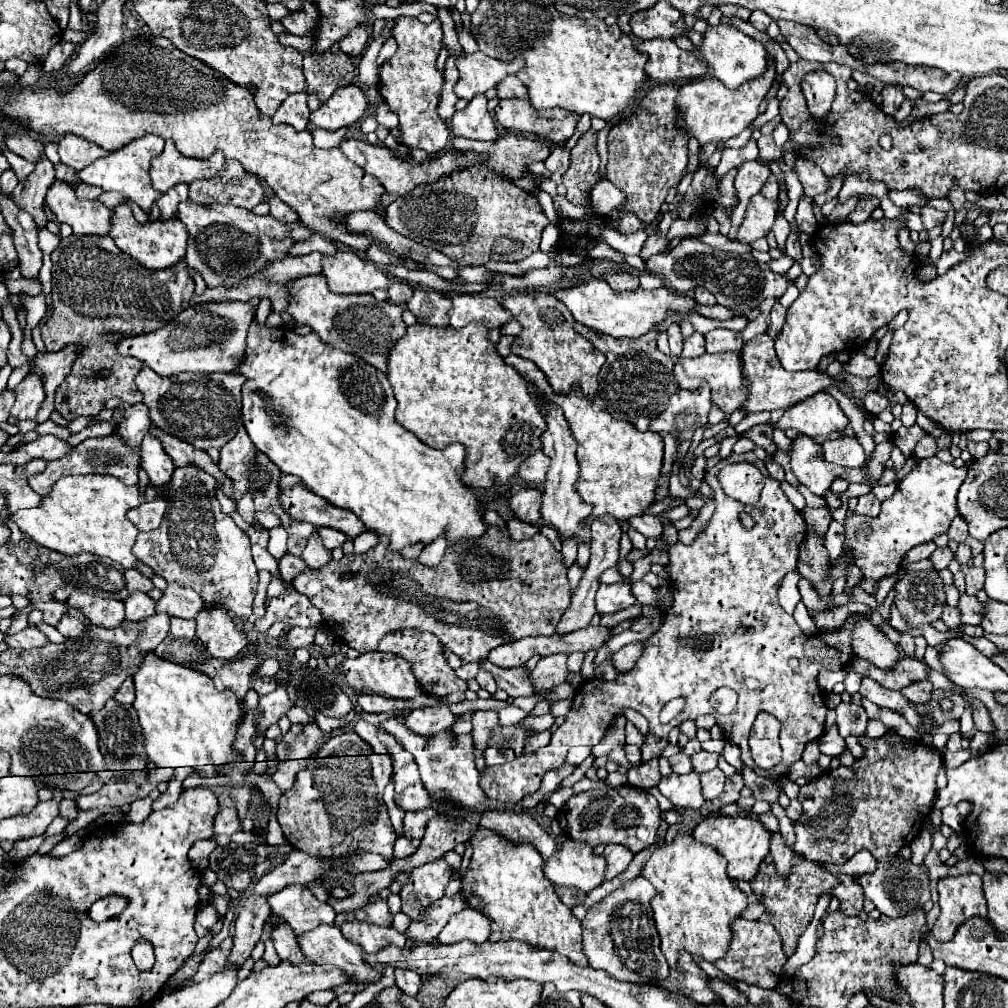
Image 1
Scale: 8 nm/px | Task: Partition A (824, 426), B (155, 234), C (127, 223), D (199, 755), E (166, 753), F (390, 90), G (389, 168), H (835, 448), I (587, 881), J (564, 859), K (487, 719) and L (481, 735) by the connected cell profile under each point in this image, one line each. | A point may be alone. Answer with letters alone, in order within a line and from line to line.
A
B C
D E
F
G
H
I J
K L

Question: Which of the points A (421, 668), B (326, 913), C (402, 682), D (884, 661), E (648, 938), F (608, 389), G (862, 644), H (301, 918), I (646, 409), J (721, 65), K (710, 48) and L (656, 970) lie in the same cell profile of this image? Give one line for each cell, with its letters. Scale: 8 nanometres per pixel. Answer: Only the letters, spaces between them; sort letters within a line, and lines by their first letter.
A
B H
C
D G
E L
F I
J K

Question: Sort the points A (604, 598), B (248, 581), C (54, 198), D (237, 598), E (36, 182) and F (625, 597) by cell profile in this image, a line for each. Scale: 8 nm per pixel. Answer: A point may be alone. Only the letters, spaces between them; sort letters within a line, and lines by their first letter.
A F
B D
C
E

